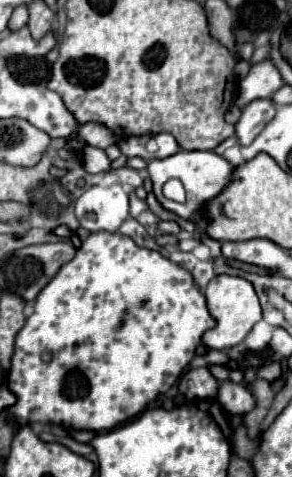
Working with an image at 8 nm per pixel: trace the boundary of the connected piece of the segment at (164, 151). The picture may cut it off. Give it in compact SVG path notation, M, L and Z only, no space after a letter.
M163 132L157 136L141 136L141 138L127 138L117 144L125 156L139 156L143 160L153 160L153 158L169 158L179 152L177 140Z

